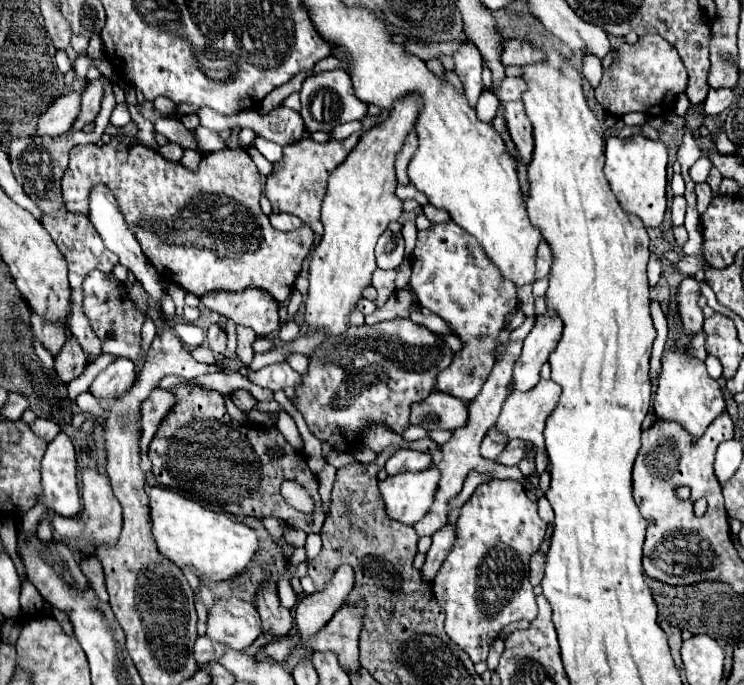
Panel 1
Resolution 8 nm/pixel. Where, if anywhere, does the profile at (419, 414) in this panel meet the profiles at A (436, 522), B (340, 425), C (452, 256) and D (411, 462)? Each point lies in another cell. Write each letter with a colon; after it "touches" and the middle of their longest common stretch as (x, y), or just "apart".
A: touches (465, 418)
B: touches (416, 402)
C: touches (450, 395)
D: apart

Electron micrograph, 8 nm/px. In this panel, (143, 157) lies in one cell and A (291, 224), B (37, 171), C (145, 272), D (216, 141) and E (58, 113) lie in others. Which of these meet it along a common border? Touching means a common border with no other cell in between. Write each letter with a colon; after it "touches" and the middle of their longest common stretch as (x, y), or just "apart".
A: touches (280, 229)
B: touches (64, 176)
C: touches (126, 223)
D: touches (213, 151)
E: apart

